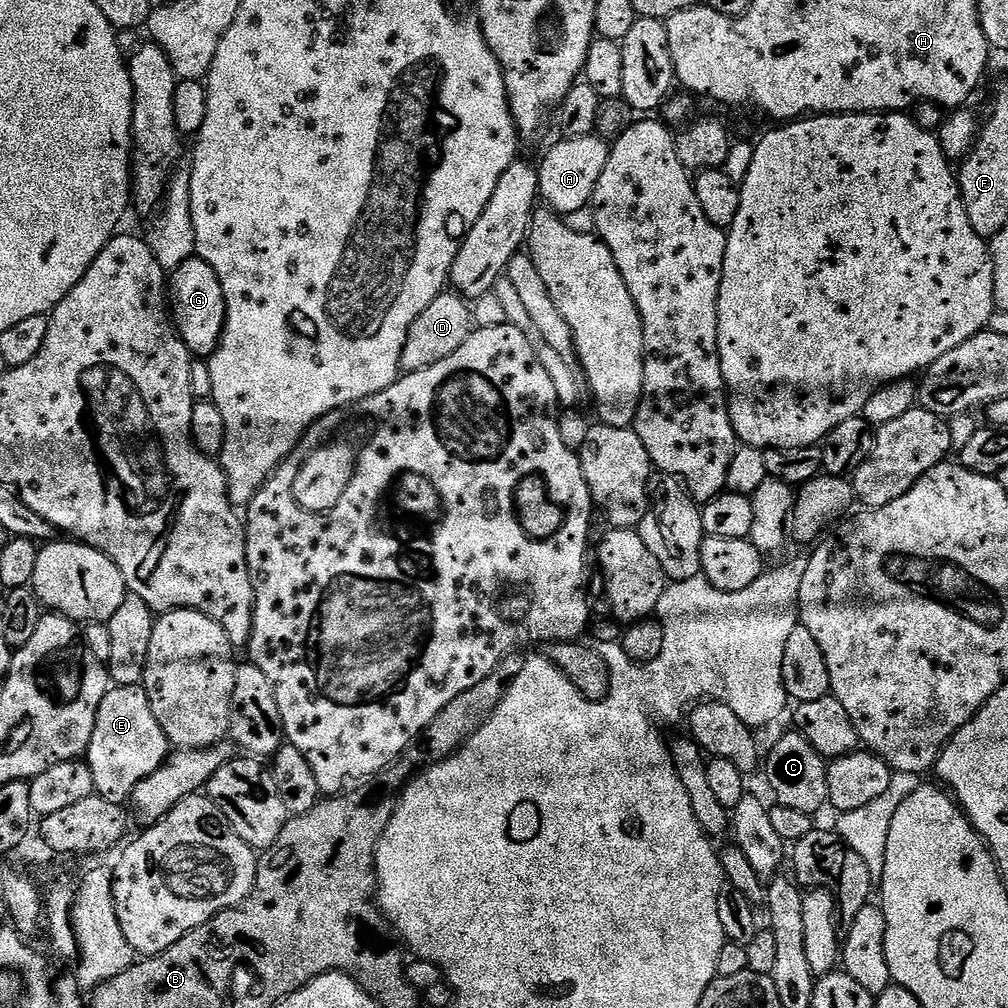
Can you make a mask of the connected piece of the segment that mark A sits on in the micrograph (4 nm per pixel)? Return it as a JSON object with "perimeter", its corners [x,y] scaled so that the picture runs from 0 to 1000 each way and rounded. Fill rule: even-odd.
{"perimeter":[[[591,133],[569,137],[568,139],[556,137],[553,140],[553,143],[541,153],[540,160],[535,160],[534,163],[536,168],[536,193],[539,201],[544,201],[541,203],[547,209],[553,212],[563,212],[569,208],[577,208],[586,203],[589,185],[593,185],[593,177],[597,177],[597,169],[601,169],[605,143],[602,138],[596,137]]]}

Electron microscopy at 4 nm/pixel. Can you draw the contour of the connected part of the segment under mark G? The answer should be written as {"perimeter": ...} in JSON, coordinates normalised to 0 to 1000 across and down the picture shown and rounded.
{"perimeter":[[[197,256],[186,258],[170,271],[169,310],[180,337],[191,354],[205,355],[217,345],[218,333],[222,330],[222,316],[226,313],[216,272],[212,272],[212,268],[204,259]]]}

